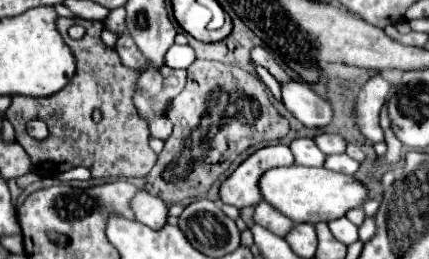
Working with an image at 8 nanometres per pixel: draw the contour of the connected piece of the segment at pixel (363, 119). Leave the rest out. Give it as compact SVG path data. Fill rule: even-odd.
M378 73L364 85L364 91L356 101L356 117L358 117L360 131L372 143L384 141L384 131L380 127L378 117L382 105L386 103L388 91L390 91L390 83Z

